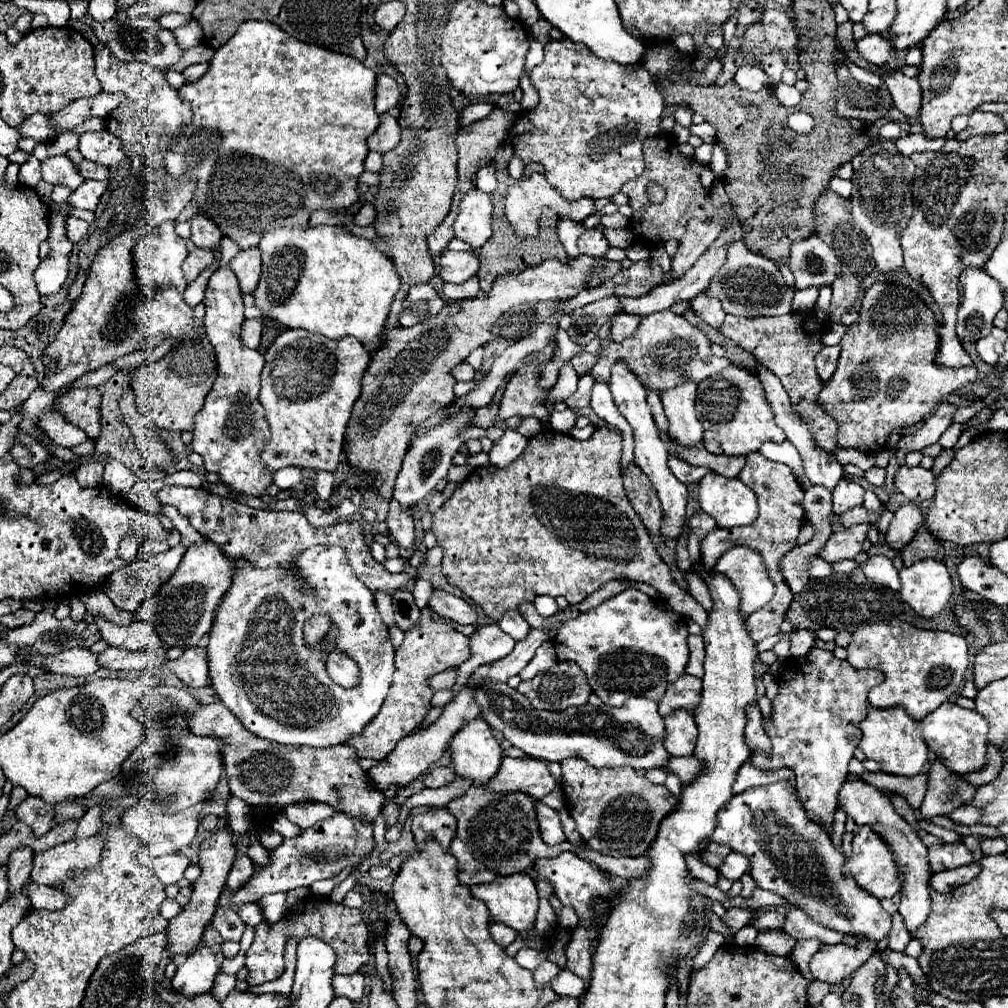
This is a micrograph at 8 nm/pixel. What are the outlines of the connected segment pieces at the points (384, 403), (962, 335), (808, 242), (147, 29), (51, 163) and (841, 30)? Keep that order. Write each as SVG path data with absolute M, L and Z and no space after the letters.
M577 255L569 263L557 259L545 259L539 265L527 267L519 273L505 273L495 277L491 291L479 293L473 299L455 301L445 305L437 317L423 321L415 327L395 327L379 343L377 351L371 351L371 363L361 381L361 395L353 405L351 419L345 429L343 451L349 467L373 475L369 483L383 501L393 499L395 477L401 469L401 457L409 447L415 429L429 417L443 413L453 401L453 385L457 383L451 369L465 361L475 349L493 339L491 327L513 305L537 303L549 299L571 299L581 289L597 287L609 281L621 263L605 257Z
M967 269L965 275L961 275L959 293L957 337L961 343L975 343L993 329L993 319L1003 307L1003 293L997 281L991 281L983 269Z
M817 235L795 241L791 245L789 267L795 277L797 289L831 285L841 275L841 263L833 249Z
M83 15L83 23L87 23L95 31L97 39L101 39L101 43L105 43L113 51L113 55L119 57L119 61L147 61L159 69L165 69L165 67L177 63L183 55L173 31L163 29L159 25L159 19L151 19L151 17L115 19L113 17L105 23L97 23L91 15Z
M55 155L41 161L41 175L51 185L67 185L69 189L77 189L83 183L83 177L77 177L77 169L67 155Z
M847 21L847 23L839 25L839 27L837 27L837 31L835 31L835 41L837 41L837 47L845 51L847 59L851 59L851 61L853 61L855 65L859 65L861 69L867 69L867 71L871 71L871 73L879 73L881 77L885 77L887 73L891 73L891 71L879 69L879 67L875 67L875 65L869 65L865 59L861 59L861 55L859 55L859 53L857 53L857 49L855 49L855 39L853 39L851 27L853 27L853 23L851 23L851 21Z

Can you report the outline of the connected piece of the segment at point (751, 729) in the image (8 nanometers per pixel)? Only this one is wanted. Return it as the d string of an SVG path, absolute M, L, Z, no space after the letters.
M757 703L749 705L745 709L747 713L747 727L745 727L745 741L749 743L749 749L753 753L761 751L761 753L771 753L771 741L763 729L763 717L761 711L757 707Z

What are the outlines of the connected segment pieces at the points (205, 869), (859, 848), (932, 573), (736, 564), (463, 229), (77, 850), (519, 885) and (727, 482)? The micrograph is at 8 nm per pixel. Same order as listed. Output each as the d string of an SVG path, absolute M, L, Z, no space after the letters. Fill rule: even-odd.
M221 829L201 843L201 847L199 847L201 875L193 883L193 893L189 897L189 903L169 921L169 927L177 927L177 943L171 941L167 945L167 953L171 959L177 955L189 955L197 949L207 923L211 923L211 919L213 919L215 905L219 901L221 891L225 889L227 875L229 875L229 869L233 867L233 861L235 861L235 847L233 847L233 833L229 829Z
M861 827L855 833L853 853L851 853L851 857L847 857L841 873L853 877L861 889L865 889L869 895L873 895L875 899L881 901L881 899L889 899L895 893L899 893L901 881L897 879L897 871L899 869L897 869L891 853L889 853L889 847L885 845L885 841L881 841L881 837L877 837L877 833L873 829Z
M923 559L899 571L901 597L921 617L937 615L951 599L953 581L947 567L935 559Z
M731 547L721 555L711 573L725 575L741 595L741 613L751 615L773 597L773 581L765 573L761 555L753 549Z
M471 189L459 203L459 213L453 223L455 237L471 245L473 251L481 249L491 237L491 215L493 205L489 193Z
M93 835L87 839L73 839L43 853L37 853L33 859L31 881L41 885L57 885L69 879L69 873L83 873L85 869L97 865L101 859L103 841Z
M513 873L513 877L499 877L497 875L495 881L491 881L491 883L473 885L471 895L475 899L481 899L487 905L493 923L503 923L515 931L523 931L523 929L531 927L535 921L537 907L539 907L539 895L537 895L535 881L529 873Z
M709 473L699 483L699 505L719 527L751 525L757 519L757 497L739 479Z

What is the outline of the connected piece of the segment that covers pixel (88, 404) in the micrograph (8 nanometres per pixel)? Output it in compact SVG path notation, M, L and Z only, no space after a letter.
M93 387L71 389L71 393L59 397L59 409L73 425L81 427L89 439L97 439L101 431L101 393Z

